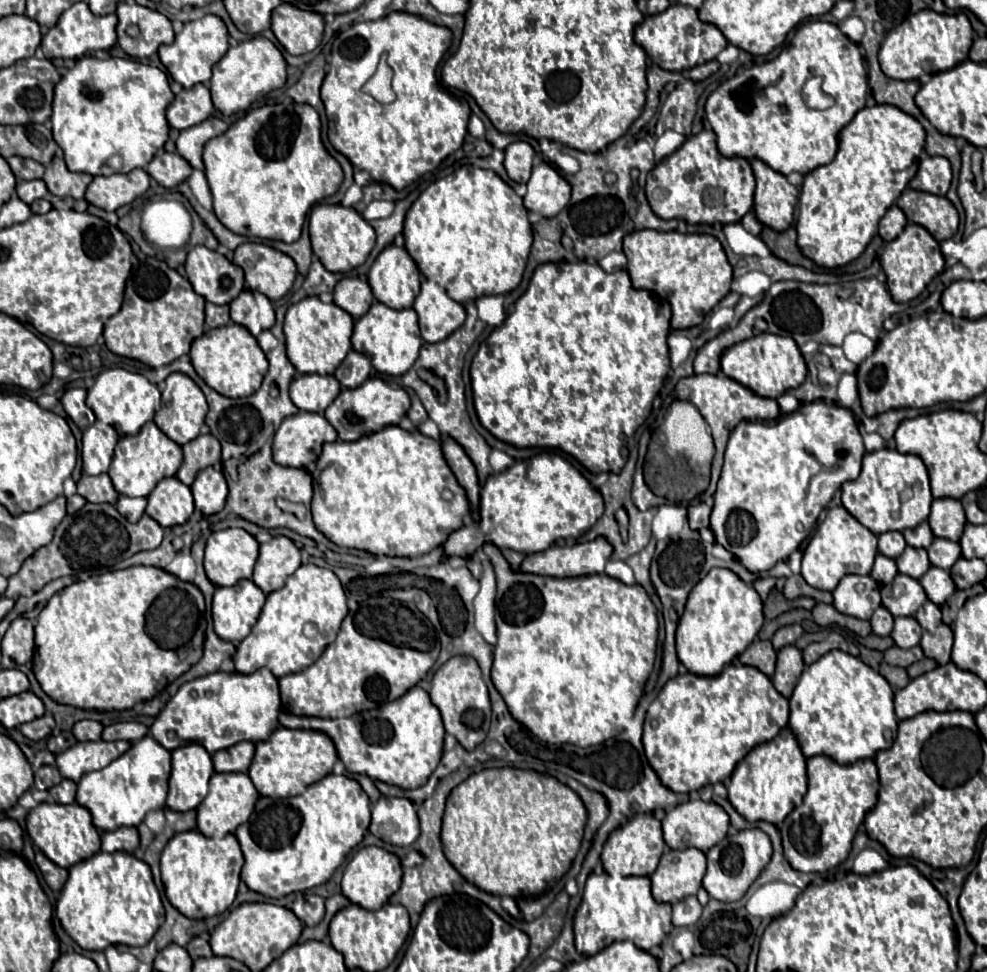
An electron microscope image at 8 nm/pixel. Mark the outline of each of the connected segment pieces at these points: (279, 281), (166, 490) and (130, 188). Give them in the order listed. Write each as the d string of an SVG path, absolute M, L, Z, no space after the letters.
M253 242L235 248L233 264L243 268L247 288L265 294L273 302L291 290L297 274L297 266L287 254Z
M177 478L161 480L147 496L147 500L149 504L145 514L157 520L163 528L185 524L195 510L191 488L179 482Z
M141 168L131 170L127 174L111 174L111 176L95 176L87 186L85 200L105 212L115 212L117 208L133 202L149 188L149 174Z

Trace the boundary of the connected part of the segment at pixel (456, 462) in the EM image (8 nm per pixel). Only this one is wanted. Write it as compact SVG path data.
M451 438L443 440L443 454L457 482L465 488L467 498L473 506L473 512L479 512L479 482L477 482L477 472L475 472L473 462L467 458L465 450Z

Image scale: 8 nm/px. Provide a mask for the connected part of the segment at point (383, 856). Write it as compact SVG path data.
M367 846L367 848L361 848L347 864L347 868L343 872L343 880L341 880L341 894L349 902L353 902L365 910L379 910L379 906L383 906L391 898L391 894L395 894L395 890L399 890L399 882L401 882L399 858L383 848Z

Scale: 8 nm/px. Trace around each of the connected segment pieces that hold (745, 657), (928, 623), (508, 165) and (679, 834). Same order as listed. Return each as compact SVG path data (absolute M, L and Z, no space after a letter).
M755 640L741 656L739 656L739 662L741 664L747 664L747 666L753 666L757 670L761 670L765 676L773 676L775 672L775 650L771 646L769 640Z
M927 602L919 612L917 612L917 622L921 624L923 630L931 630L935 628L937 624L941 624L941 610L939 606L935 606L933 602Z
M513 142L505 148L505 170L507 176L521 184L527 182L531 176L531 168L533 168L533 160L535 160L535 152L527 142Z
M703 800L679 804L663 818L663 836L665 836L665 844L671 850L697 848L701 852L707 852L727 836L727 828L729 828L727 812L721 806L713 802L703 802Z

